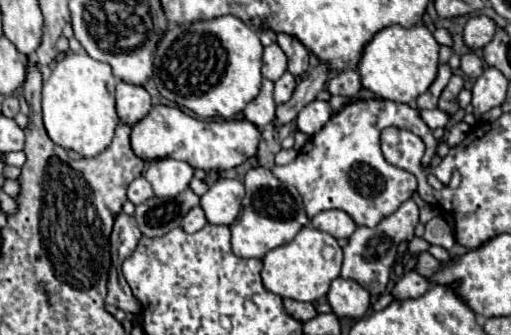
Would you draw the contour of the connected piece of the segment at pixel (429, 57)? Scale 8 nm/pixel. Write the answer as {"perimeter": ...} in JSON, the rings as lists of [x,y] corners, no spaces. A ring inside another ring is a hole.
{"perimeter":[[[393,25],[379,31],[365,47],[363,57],[357,65],[365,89],[373,91],[381,99],[407,105],[429,89],[429,85],[437,77],[437,67],[439,67],[439,43],[433,39],[433,33],[425,25],[415,25],[409,29]]]}

